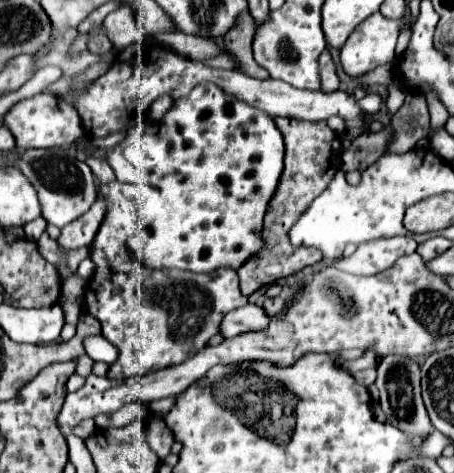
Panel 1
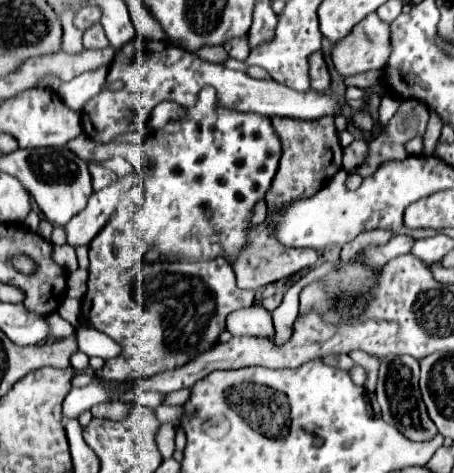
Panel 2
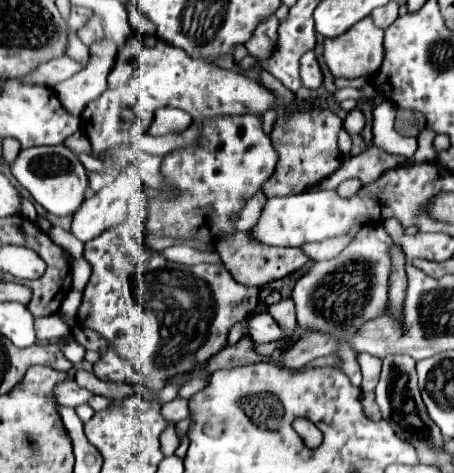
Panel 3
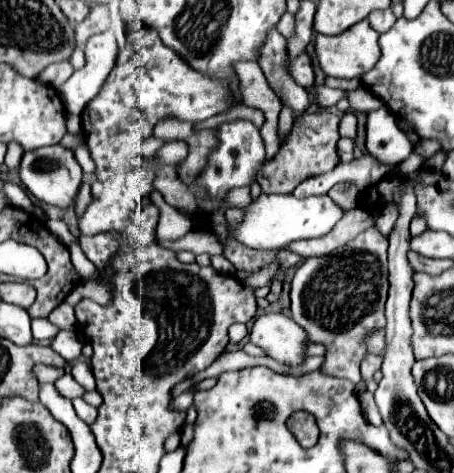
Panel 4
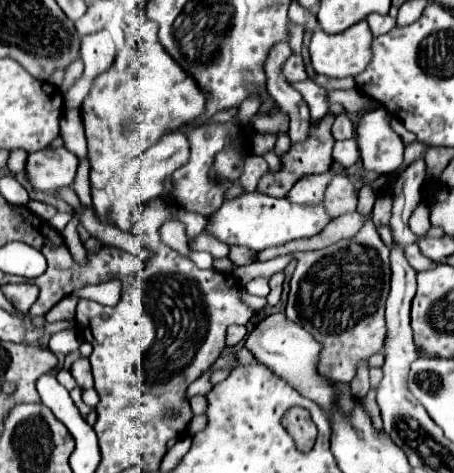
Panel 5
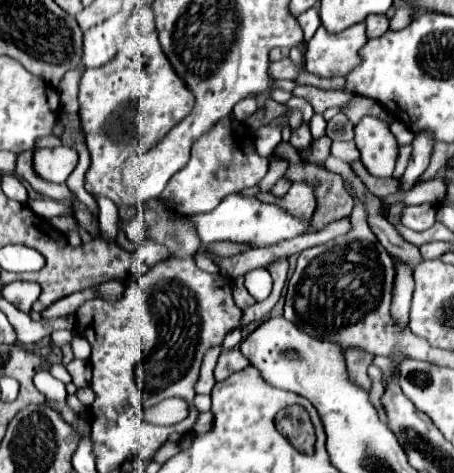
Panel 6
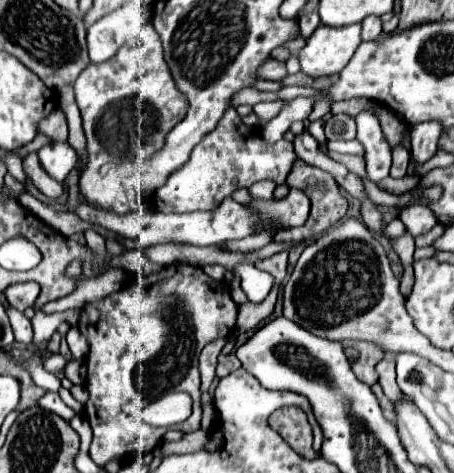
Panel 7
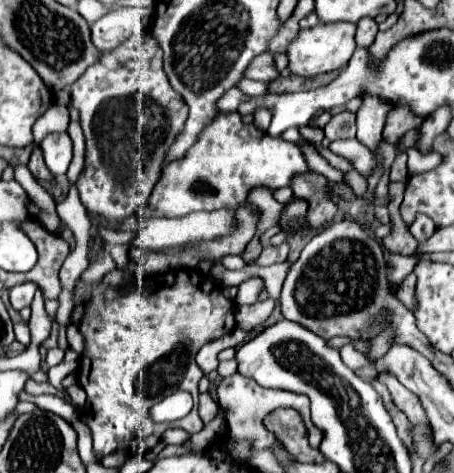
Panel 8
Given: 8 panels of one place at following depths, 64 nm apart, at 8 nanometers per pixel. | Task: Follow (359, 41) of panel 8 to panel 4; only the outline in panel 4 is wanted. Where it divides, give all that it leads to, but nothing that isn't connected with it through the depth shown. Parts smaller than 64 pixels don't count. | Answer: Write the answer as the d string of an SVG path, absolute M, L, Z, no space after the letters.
M390 8L384 10L384 12L372 12L372 16L368 16L368 20L370 20L370 26L372 26L378 34L388 32L388 30L394 26L394 22L396 22L396 18L394 18L394 14L392 14Z

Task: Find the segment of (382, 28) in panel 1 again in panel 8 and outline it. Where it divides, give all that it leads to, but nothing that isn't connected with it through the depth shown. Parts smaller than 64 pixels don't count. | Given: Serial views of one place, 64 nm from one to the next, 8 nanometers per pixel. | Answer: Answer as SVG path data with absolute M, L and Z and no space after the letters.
M320 22L314 28L300 30L300 34L290 42L290 46L286 50L290 74L314 78L318 74L344 68L348 64L348 60L352 58L352 52L356 50L354 32L356 32L356 26L348 24L348 22L334 22L334 24L322 24Z

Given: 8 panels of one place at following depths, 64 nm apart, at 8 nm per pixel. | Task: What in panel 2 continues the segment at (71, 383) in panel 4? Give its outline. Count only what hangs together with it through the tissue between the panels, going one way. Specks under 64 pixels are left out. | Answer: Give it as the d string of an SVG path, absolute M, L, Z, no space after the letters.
M90 384L84 388L70 388L70 392L66 394L66 400L62 402L64 416L66 418L78 418L80 412L90 410L94 404L110 402L110 400L114 400L112 394L98 384Z

